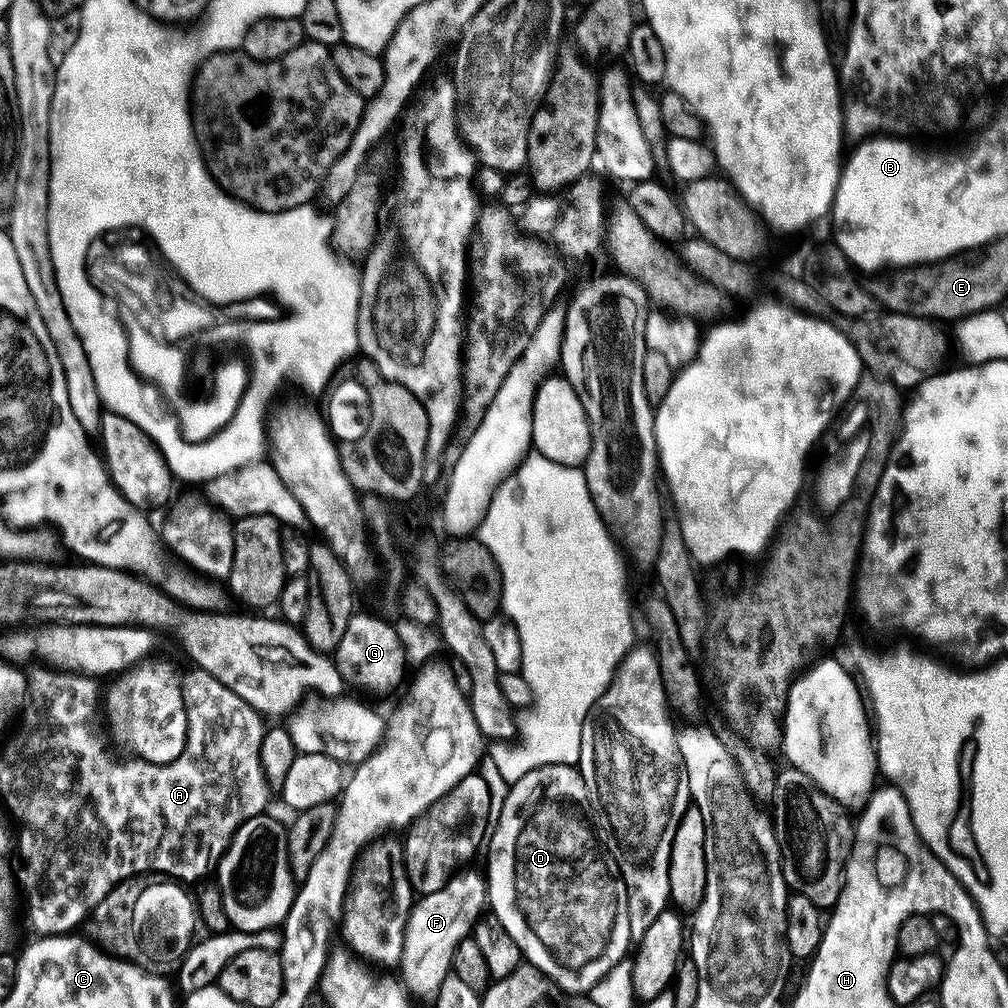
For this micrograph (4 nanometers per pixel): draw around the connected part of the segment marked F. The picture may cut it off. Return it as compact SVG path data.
M465 867L457 871L448 879L446 886L437 892L425 892L413 903L412 909L408 911L408 921L404 927L404 945L400 955L398 965L398 976L405 989L413 997L427 1001L431 994L436 993L441 981L445 978L445 973L450 968L450 957L461 940L469 937L475 929L476 921L481 919L488 903L488 882L483 871L475 872L474 869Z

